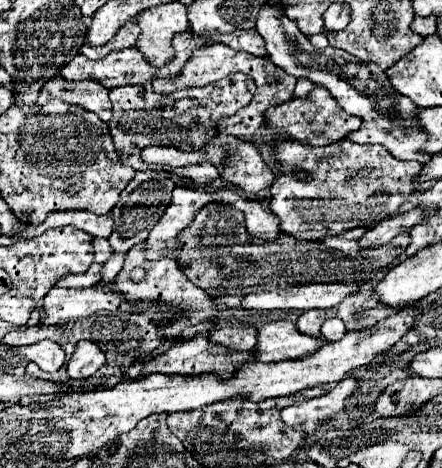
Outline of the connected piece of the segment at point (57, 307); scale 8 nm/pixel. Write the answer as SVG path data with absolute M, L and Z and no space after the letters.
M108 286L84 288L84 290L66 290L52 288L44 296L44 318L40 318L38 326L52 326L72 320L84 320L86 316L98 310L120 310L120 312L140 312L136 306L124 302L118 294L114 294Z

